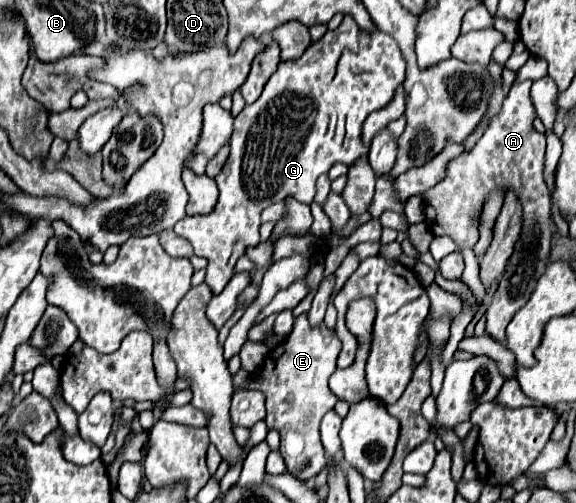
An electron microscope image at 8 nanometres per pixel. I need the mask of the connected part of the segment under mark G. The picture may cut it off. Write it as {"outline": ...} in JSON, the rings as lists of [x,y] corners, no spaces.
{"outline":[[[346,16],[338,30],[326,32],[320,42],[310,44],[302,58],[294,62],[282,62],[266,82],[262,96],[254,104],[244,106],[244,110],[234,118],[230,156],[216,176],[220,190],[216,208],[208,216],[184,216],[174,226],[174,232],[192,244],[194,254],[208,260],[204,282],[208,284],[212,296],[218,296],[226,288],[236,272],[238,258],[244,256],[250,246],[260,242],[258,230],[264,208],[286,196],[292,196],[300,202],[312,202],[316,192],[314,184],[320,174],[328,172],[334,162],[352,166],[356,160],[368,154],[368,146],[362,142],[362,122],[370,112],[384,108],[392,100],[396,86],[404,82],[406,64],[400,56],[398,44],[390,36],[384,34],[380,38],[372,38],[368,48],[362,48],[358,40],[360,28],[350,16]]]}

